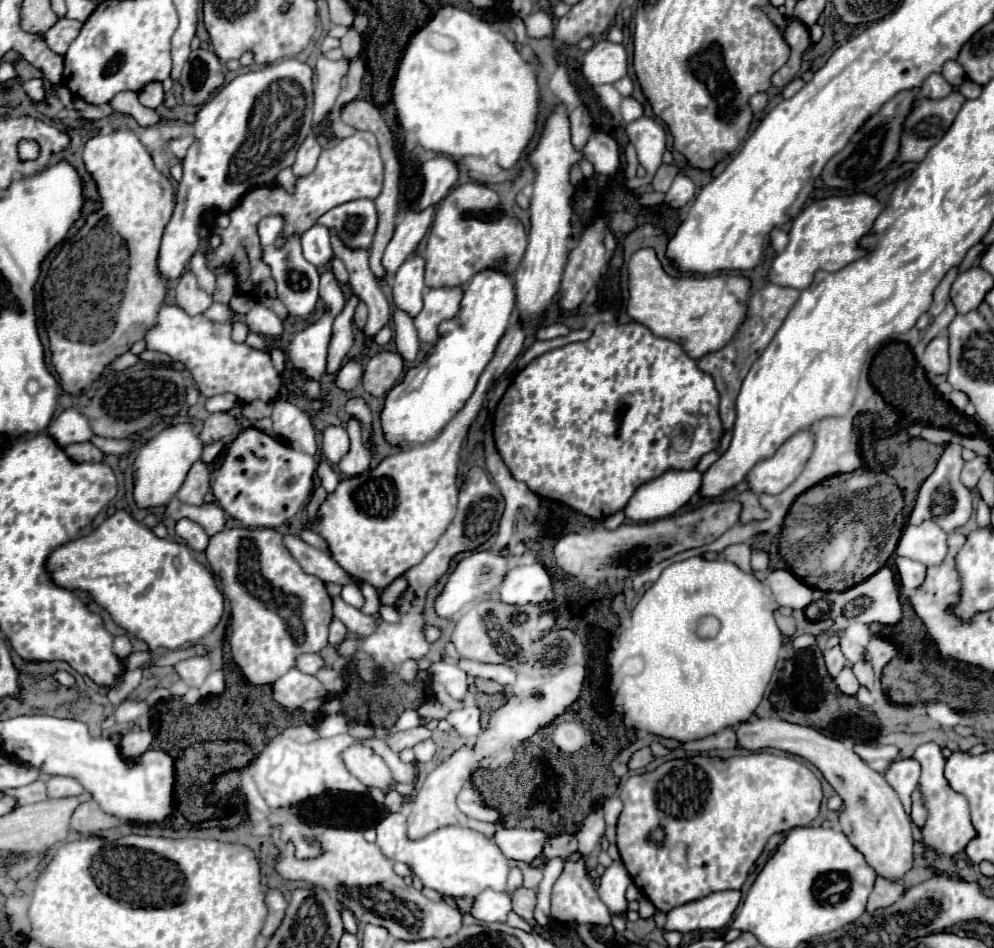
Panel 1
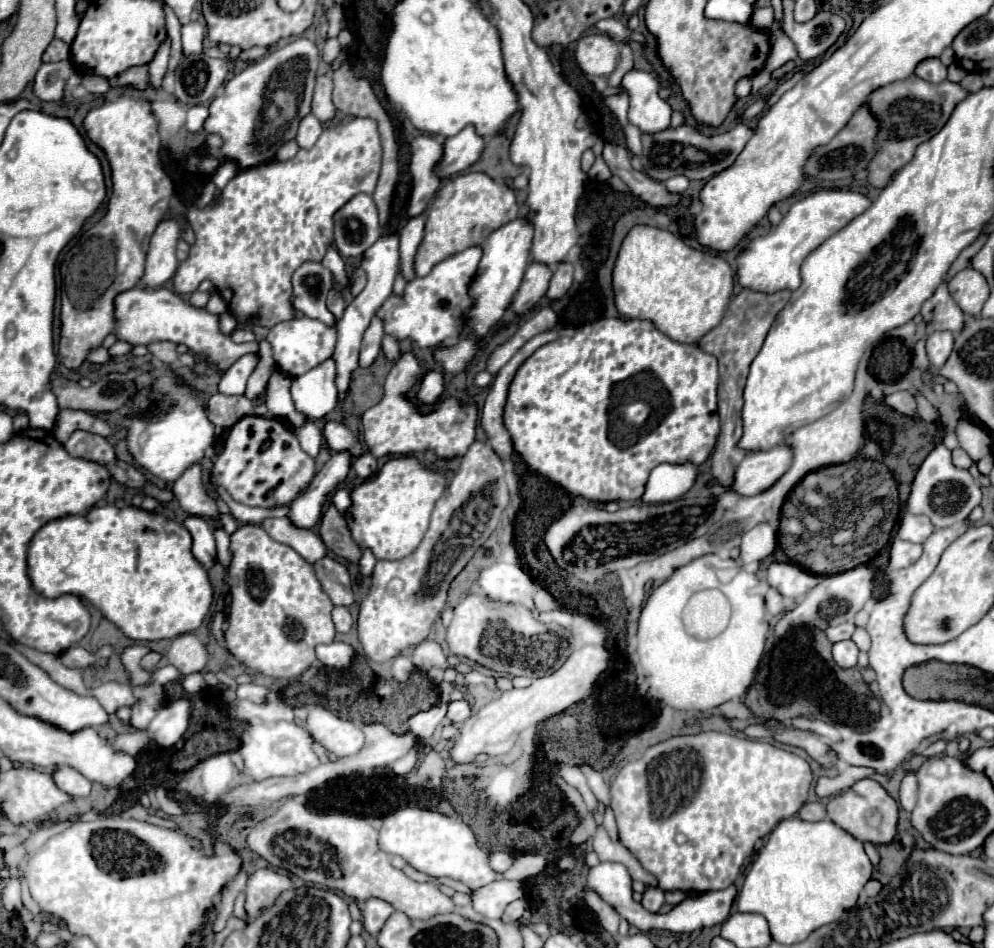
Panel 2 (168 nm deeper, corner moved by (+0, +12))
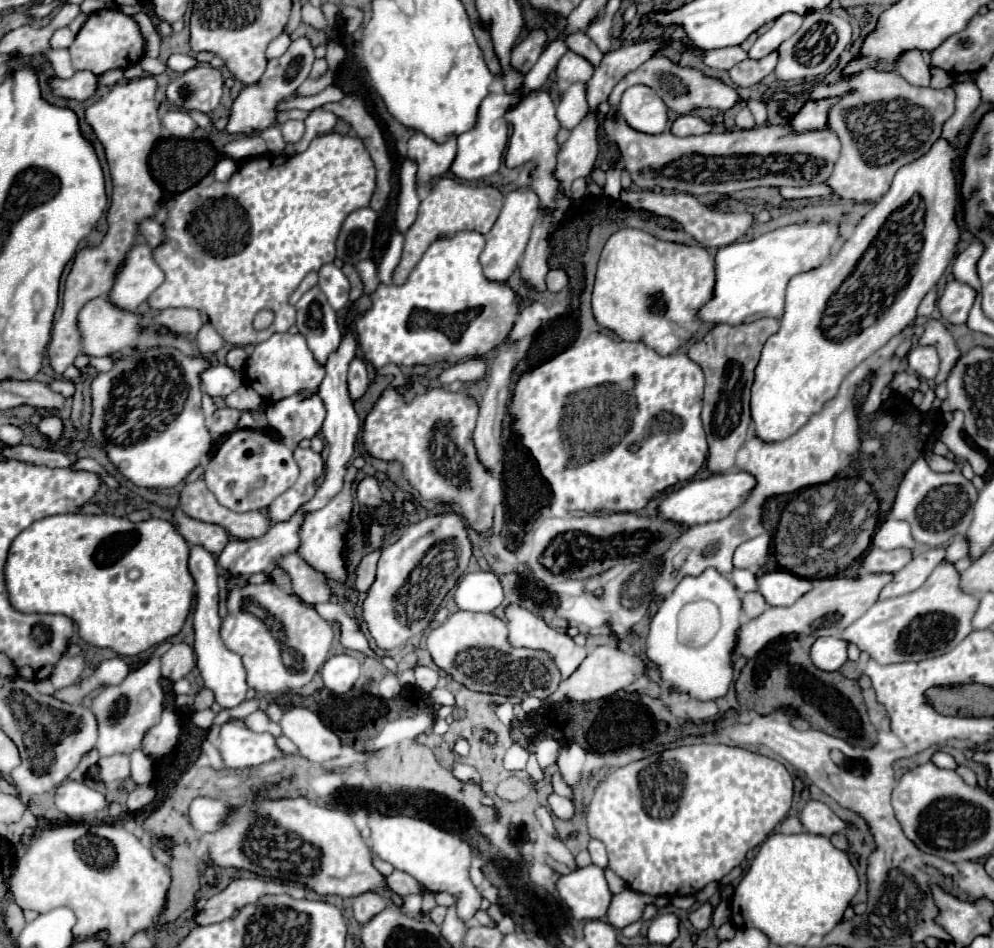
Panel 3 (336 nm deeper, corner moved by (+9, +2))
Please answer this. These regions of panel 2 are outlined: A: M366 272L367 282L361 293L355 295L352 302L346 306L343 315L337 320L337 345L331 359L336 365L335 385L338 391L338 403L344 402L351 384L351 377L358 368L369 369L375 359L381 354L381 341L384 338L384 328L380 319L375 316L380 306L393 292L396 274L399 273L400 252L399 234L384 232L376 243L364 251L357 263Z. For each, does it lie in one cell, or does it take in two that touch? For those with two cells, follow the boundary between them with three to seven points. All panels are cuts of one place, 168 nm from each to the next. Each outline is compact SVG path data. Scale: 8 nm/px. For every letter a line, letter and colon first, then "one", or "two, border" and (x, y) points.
A: two, border (375, 316), (365, 329), (361, 339), (358, 351), (359, 367)

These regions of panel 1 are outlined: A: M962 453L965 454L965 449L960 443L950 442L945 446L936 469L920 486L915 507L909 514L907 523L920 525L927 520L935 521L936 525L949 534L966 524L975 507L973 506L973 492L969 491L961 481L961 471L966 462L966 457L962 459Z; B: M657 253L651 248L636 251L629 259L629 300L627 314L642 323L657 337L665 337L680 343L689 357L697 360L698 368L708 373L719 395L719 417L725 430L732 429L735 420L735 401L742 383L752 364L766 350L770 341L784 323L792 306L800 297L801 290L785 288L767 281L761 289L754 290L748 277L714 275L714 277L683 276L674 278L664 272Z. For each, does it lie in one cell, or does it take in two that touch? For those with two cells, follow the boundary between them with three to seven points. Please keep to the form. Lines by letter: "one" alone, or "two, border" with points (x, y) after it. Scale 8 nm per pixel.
A: one
B: two, border (754, 290), (748, 298), (747, 315), (736, 334), (721, 348), (708, 352), (697, 360)

